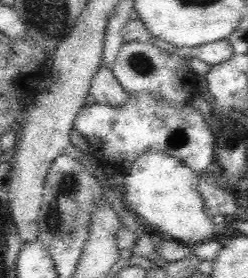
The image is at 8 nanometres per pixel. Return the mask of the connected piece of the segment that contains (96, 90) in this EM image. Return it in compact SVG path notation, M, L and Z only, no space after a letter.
M101 64L95 73L90 86L90 94L93 95L96 103L111 106L121 106L127 100L127 91L115 78L112 67L106 64Z

